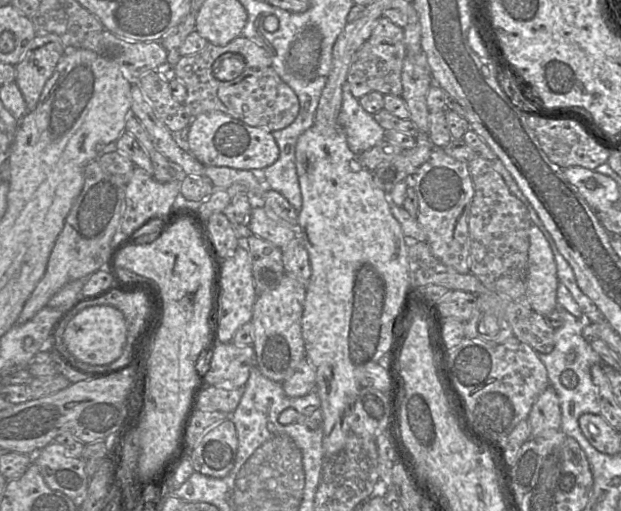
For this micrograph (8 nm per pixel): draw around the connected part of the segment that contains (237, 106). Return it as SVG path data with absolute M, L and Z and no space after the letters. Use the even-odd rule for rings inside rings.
M239 36L226 45L218 46L209 44L199 53L182 56L174 65L175 79L179 79L187 89L187 96L183 102L188 113L195 117L205 112L222 112L241 122L252 126L263 128L269 132L283 129L291 124L299 112L299 100L295 92L278 76L273 68L272 60L268 52L257 45L252 40ZM225 53L238 54L234 55L244 60L244 71L238 77L230 81L220 81L213 76L214 62Z

